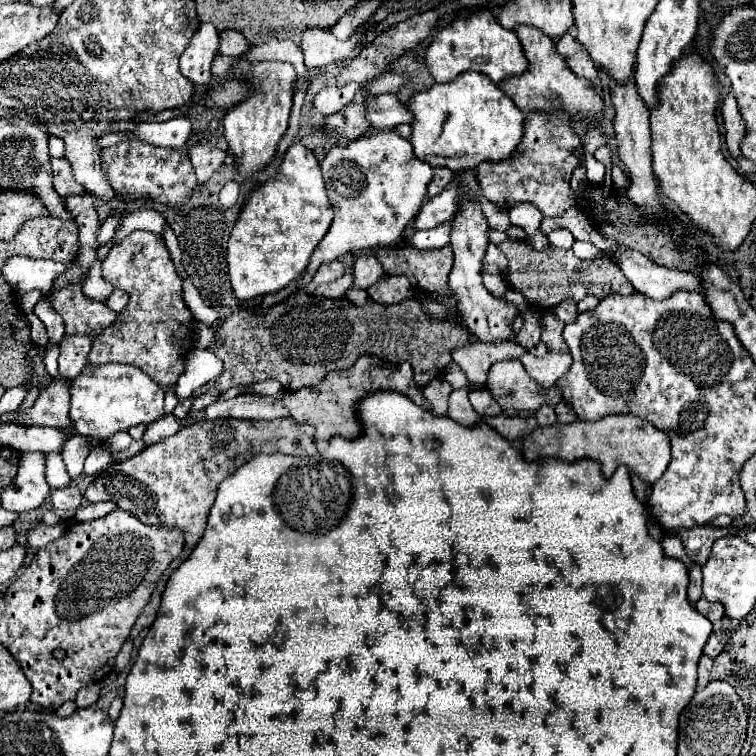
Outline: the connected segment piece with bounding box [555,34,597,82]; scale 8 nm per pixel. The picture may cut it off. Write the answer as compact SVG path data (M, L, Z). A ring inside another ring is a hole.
M571 34L561 36L557 40L555 48L565 58L565 62L571 68L571 72L575 72L577 76L585 78L587 82L593 82L597 78L597 68L593 70L593 64L595 62L591 60L591 56L587 56L587 50Z

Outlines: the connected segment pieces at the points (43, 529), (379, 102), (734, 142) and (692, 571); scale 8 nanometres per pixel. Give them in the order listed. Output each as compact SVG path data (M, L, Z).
M61 520L59 524L55 526L47 526L47 524L37 524L37 526L31 526L27 530L27 548L33 548L33 550L41 550L43 546L47 546L49 542L57 540L63 532L67 530L67 522Z
M367 94L365 118L369 120L373 130L389 130L399 124L411 124L411 114L395 94Z
M729 92L721 106L723 120L725 120L725 142L727 150L733 158L741 158L741 142L745 138L745 122L737 110L737 102L733 98L733 92Z
M693 564L689 568L689 586L687 586L687 598L689 602L697 602L701 598L701 566Z

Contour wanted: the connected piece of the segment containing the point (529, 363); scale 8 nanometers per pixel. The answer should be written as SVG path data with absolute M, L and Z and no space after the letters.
M525 354L521 358L525 372L543 388L549 390L571 366L571 354L547 354L543 358Z

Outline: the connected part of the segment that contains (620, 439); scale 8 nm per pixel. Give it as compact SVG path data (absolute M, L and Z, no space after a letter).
M615 414L595 422L575 420L571 424L535 428L533 434L523 442L523 456L529 462L541 458L557 458L565 462L577 462L583 458L597 460L601 464L601 474L605 478L611 478L617 466L625 464L643 482L653 484L667 470L667 464L671 460L671 444L669 436L657 430L647 420L639 420L639 416L633 414Z

